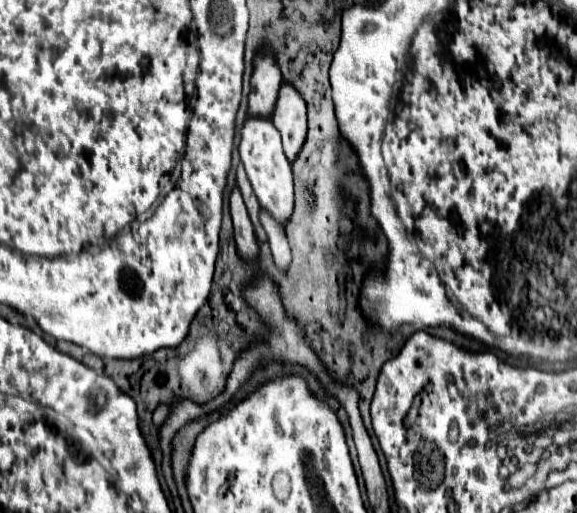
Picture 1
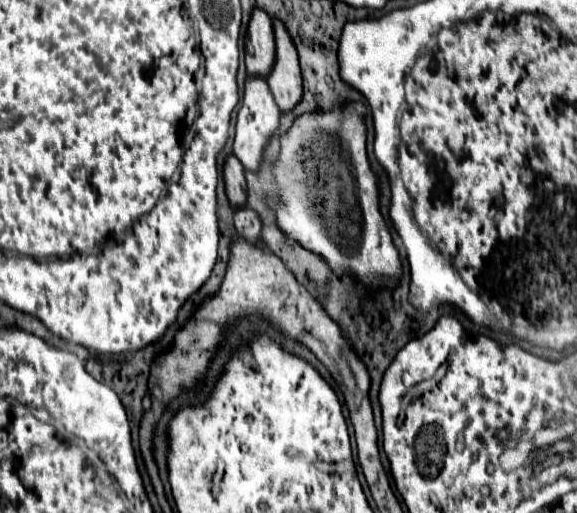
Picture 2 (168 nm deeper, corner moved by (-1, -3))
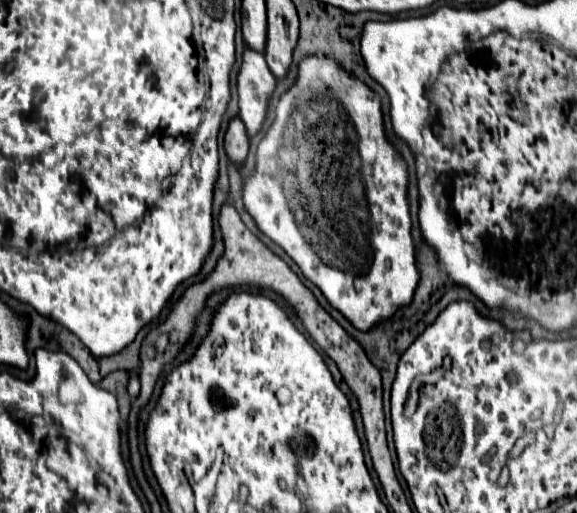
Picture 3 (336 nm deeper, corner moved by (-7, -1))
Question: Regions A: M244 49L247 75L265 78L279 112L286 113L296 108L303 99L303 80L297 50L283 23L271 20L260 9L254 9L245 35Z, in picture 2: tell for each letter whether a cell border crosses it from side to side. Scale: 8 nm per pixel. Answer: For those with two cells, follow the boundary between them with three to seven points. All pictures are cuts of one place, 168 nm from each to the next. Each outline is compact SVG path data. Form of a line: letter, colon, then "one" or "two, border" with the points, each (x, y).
A: two, border (273, 20), (274, 62), (270, 72), (264, 77)

